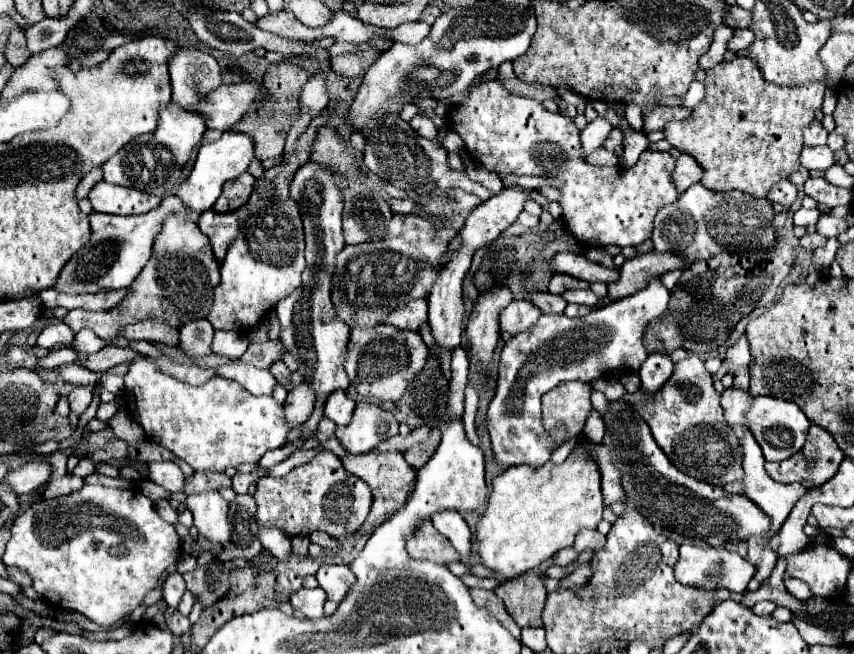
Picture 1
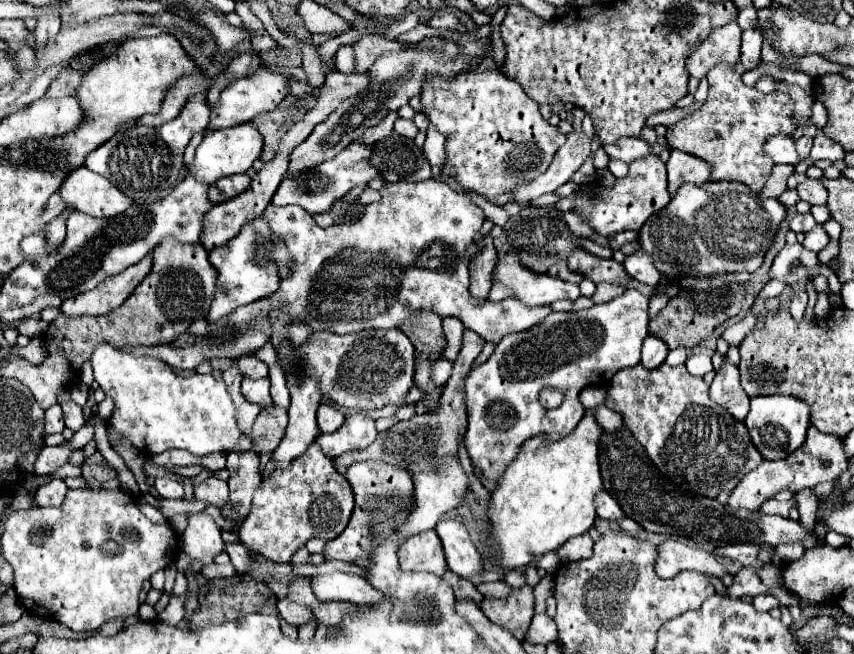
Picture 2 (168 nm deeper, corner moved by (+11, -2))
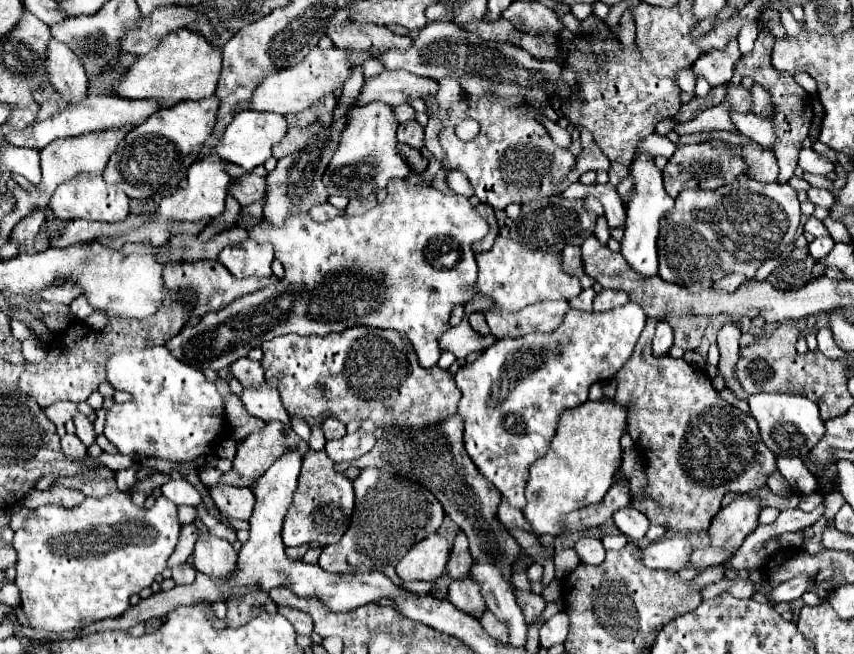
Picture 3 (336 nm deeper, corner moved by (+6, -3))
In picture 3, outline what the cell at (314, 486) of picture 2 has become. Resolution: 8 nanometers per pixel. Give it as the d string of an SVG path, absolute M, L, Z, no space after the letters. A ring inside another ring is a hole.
M309 450L303 458L303 468L299 474L299 488L295 492L293 504L287 510L283 522L283 544L285 546L301 546L317 542L321 546L337 544L351 522L353 512L353 482L345 476L335 472L333 460L323 450Z

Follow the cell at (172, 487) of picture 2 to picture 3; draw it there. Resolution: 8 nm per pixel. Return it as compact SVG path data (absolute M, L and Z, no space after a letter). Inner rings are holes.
M173 478L173 480L169 480L167 484L161 486L161 492L163 492L165 498L169 498L177 506L181 506L181 504L197 506L201 502L199 492L185 478Z

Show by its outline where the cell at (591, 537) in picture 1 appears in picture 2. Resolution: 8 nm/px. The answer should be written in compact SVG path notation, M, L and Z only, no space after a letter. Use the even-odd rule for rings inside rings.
M588 533L578 535L568 539L560 549L558 549L558 557L562 561L580 561L580 559L588 559L592 557L592 545L594 541L590 539Z

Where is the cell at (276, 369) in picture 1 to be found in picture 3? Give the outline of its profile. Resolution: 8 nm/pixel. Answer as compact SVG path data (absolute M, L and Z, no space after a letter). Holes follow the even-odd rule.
M241 358L231 364L233 376L243 384L243 386L259 386L263 378L263 366L259 362L253 362L249 358Z

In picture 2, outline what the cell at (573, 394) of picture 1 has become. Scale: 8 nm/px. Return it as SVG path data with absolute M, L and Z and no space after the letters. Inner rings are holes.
M544 389L542 393L540 393L540 403L544 405L544 407L556 407L556 405L560 405L560 401L562 401L564 397L562 397L562 393L556 393L556 389Z

